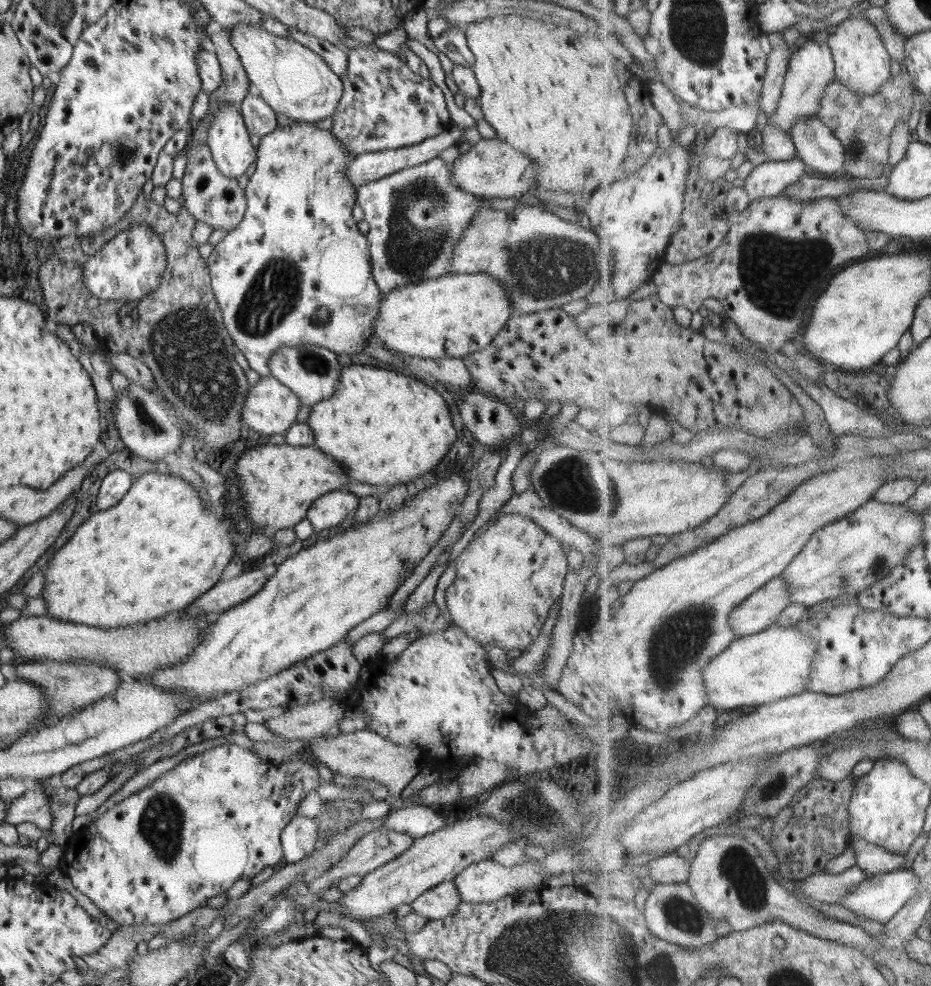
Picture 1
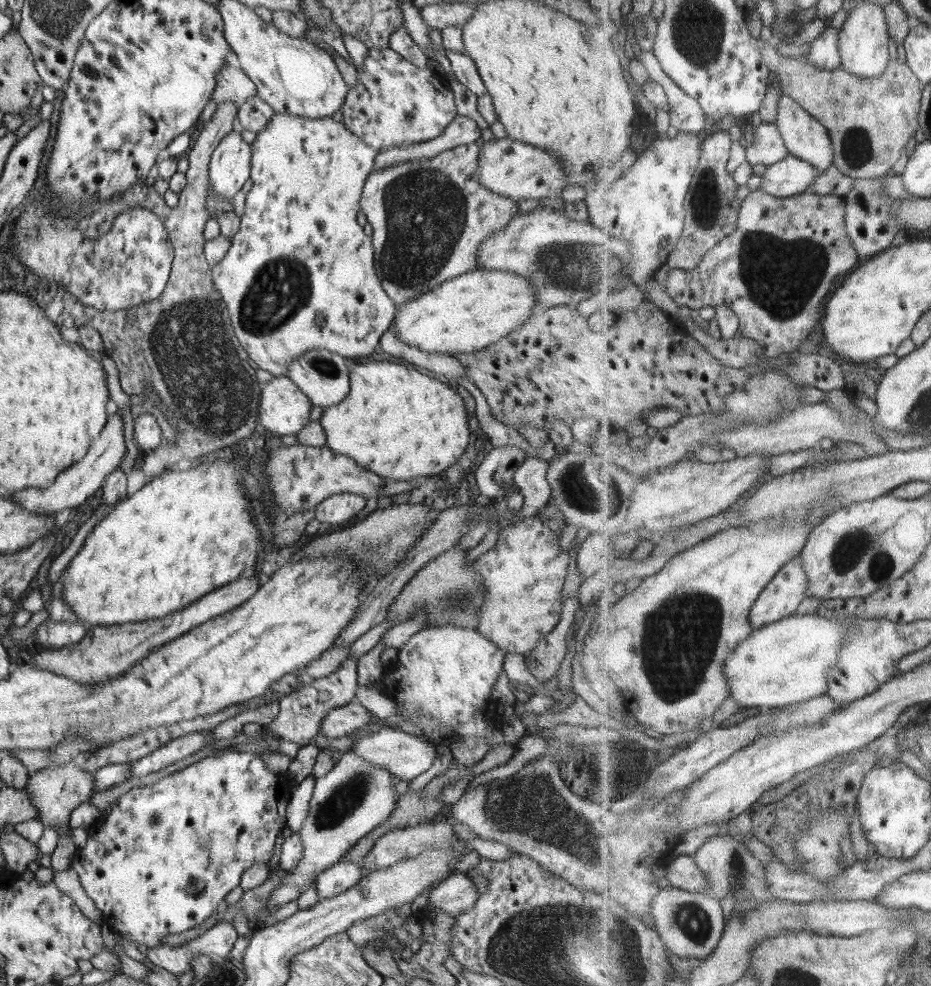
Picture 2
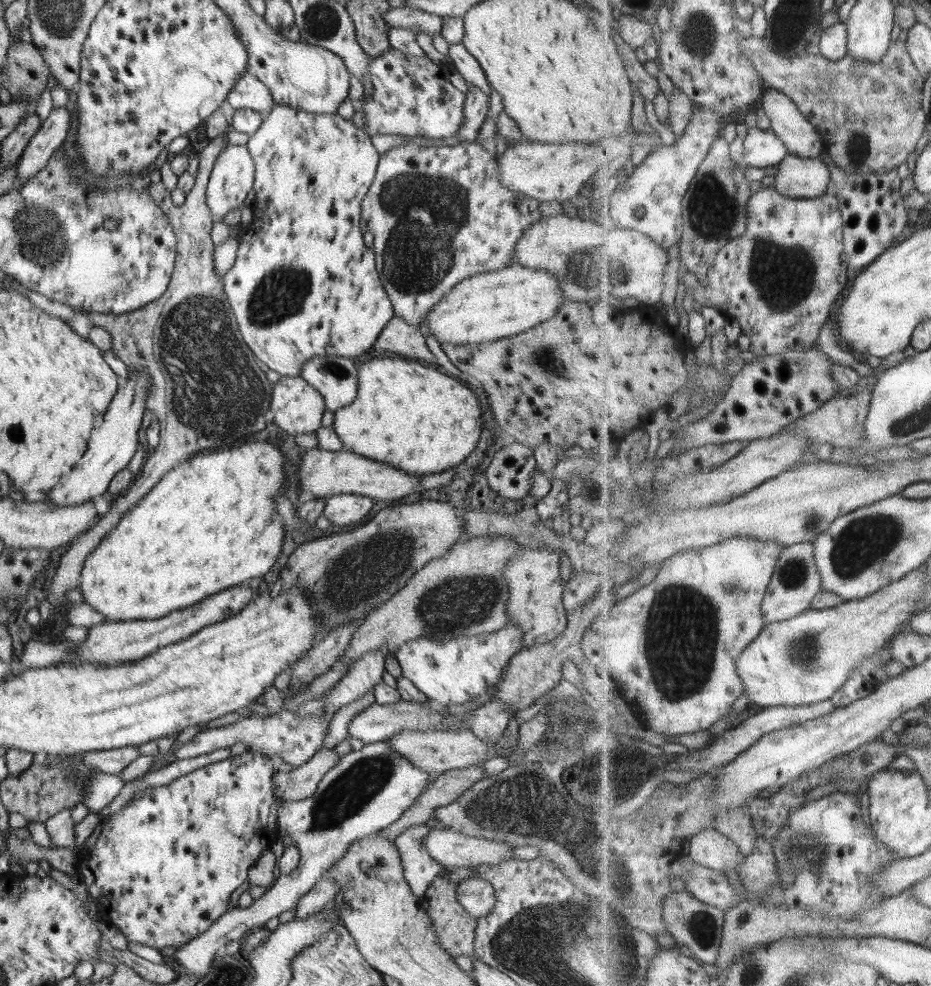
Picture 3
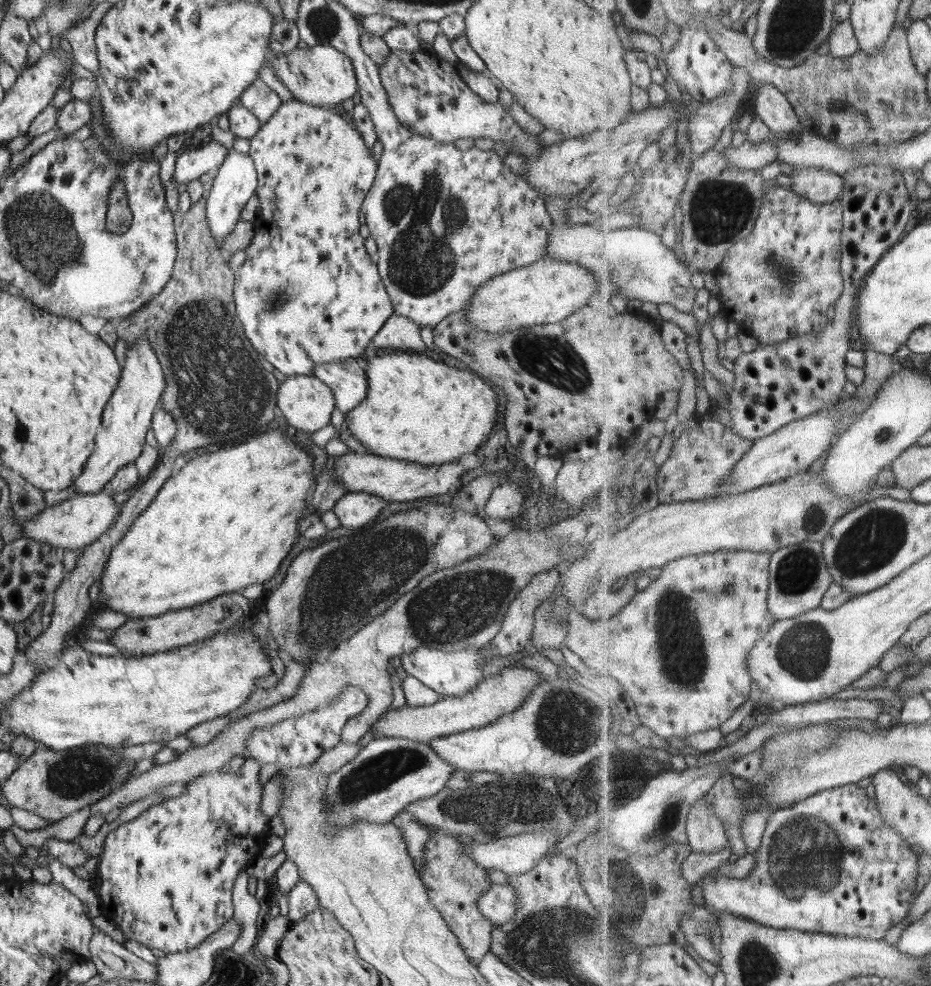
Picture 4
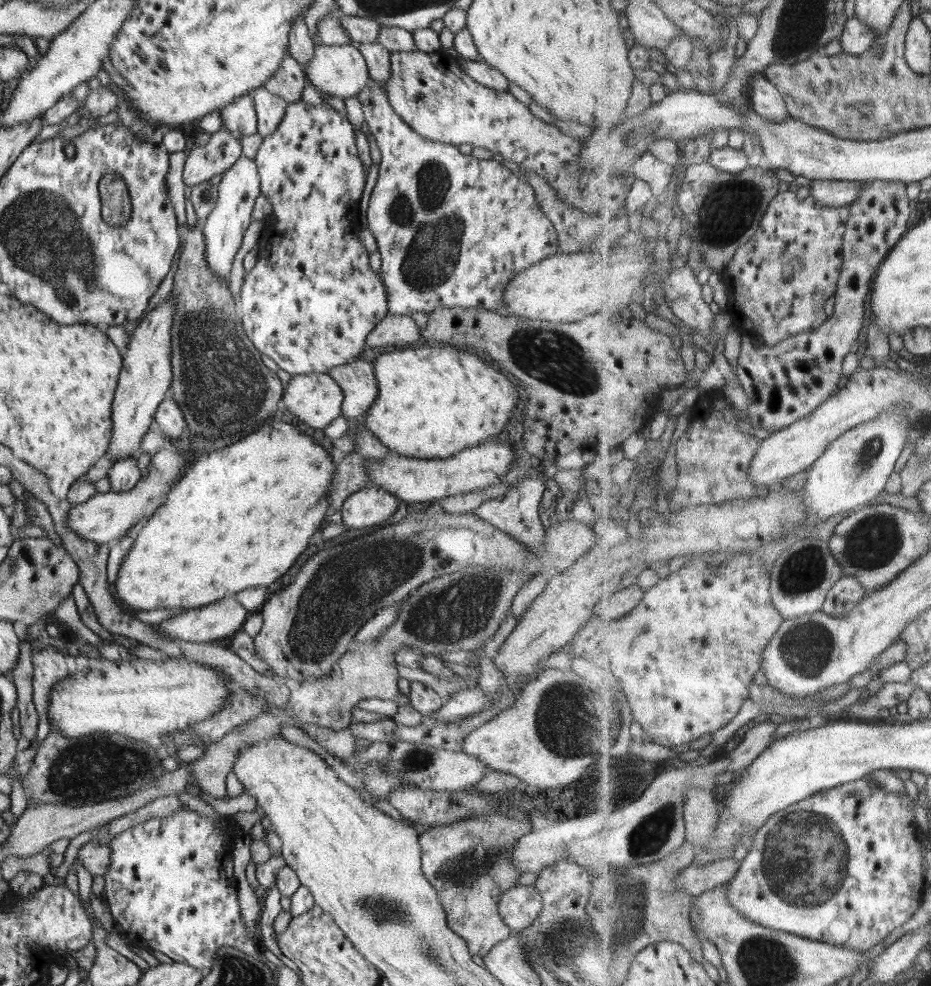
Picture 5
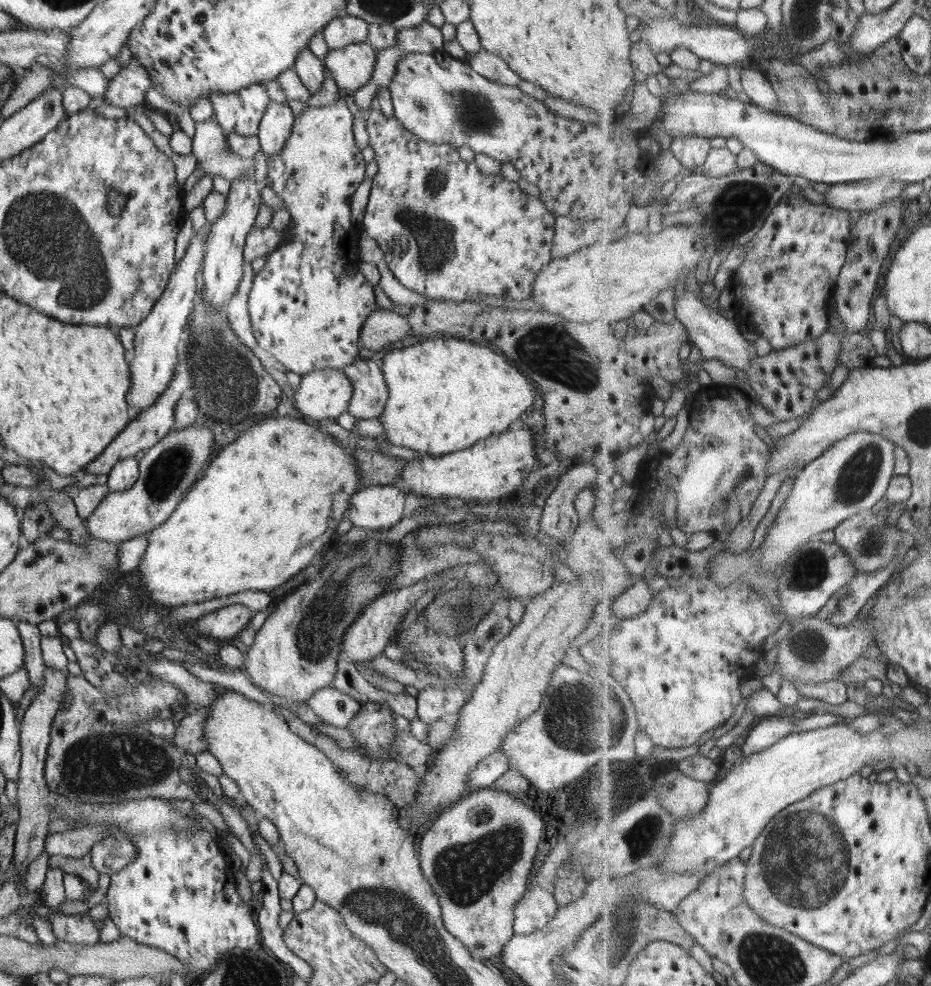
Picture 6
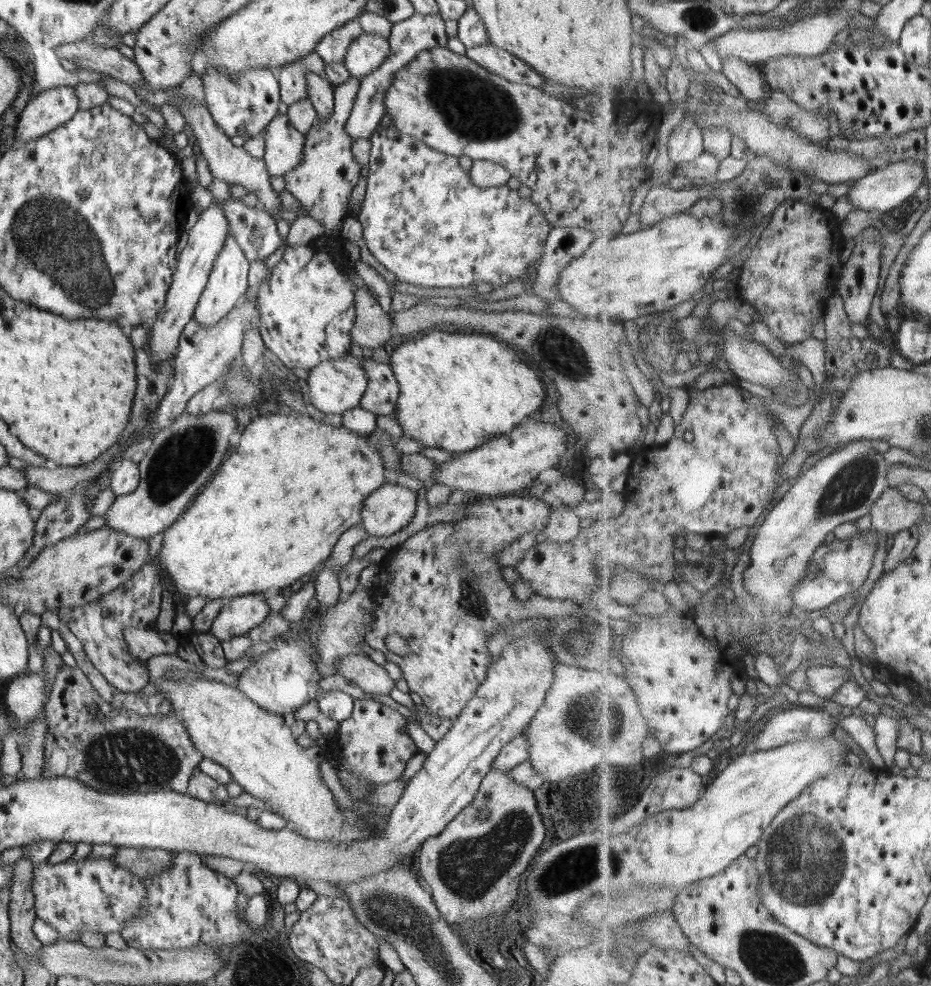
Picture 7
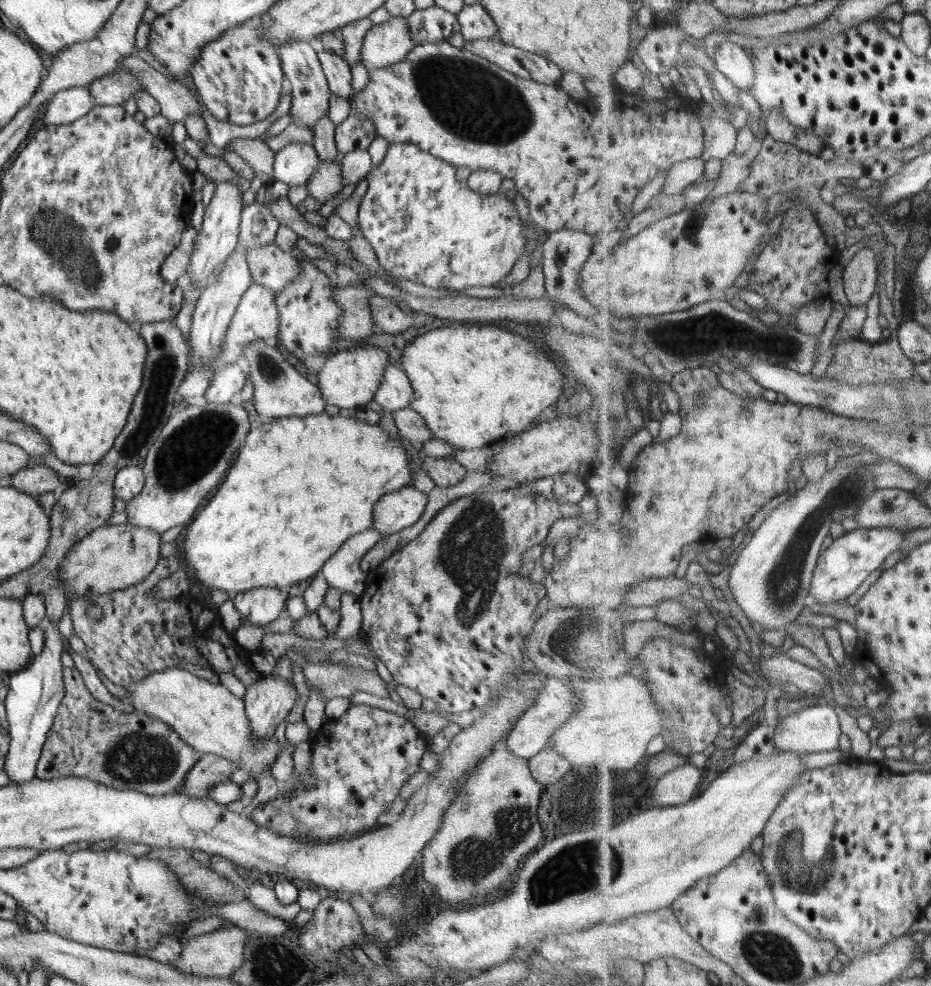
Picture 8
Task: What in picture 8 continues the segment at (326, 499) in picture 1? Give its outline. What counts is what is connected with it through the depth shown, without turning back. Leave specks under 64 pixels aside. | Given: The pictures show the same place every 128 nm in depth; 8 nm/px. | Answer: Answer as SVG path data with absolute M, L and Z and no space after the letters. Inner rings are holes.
M414 486L383 494L374 505L372 529L383 535L408 532L426 510L428 497Z

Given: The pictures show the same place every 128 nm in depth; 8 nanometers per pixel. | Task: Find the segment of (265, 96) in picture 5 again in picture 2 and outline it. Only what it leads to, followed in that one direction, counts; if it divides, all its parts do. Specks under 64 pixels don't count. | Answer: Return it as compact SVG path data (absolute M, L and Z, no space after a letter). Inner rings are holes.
M225 64L216 75L216 80L217 85L211 101L208 102L199 116L201 123L208 123L212 119L212 114L217 110L217 105L222 102L236 102L235 105L239 107L257 94L256 85L241 68Z

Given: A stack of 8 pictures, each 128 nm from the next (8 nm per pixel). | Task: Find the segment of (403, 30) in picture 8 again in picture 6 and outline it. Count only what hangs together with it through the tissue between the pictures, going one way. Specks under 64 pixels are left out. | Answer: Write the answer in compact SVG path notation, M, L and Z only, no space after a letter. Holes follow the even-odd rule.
M368 41L330 48L323 60L340 91L356 92L371 80L376 64L375 49Z

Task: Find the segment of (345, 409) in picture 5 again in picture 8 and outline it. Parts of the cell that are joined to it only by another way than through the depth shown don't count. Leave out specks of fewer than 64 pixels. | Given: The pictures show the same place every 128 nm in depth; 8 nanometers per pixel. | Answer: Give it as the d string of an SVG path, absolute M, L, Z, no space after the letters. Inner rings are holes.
M389 365L385 368L382 383L374 395L374 399L383 409L392 412L410 407L412 401L412 386L404 369Z

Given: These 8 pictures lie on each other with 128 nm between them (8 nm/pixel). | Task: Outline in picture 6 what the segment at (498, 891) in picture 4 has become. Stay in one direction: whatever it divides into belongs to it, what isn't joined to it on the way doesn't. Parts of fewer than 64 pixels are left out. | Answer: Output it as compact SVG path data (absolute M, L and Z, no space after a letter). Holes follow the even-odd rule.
M532 886L522 895L514 909L513 934L530 935L546 927L559 906L554 895L539 886Z

